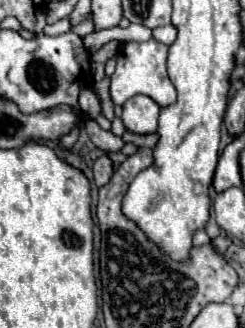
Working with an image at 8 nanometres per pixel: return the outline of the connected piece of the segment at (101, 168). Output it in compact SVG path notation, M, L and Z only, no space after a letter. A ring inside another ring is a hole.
M102 155L96 159L94 163L94 181L98 187L106 185L110 181L110 177L114 175L114 167L112 167L112 159L108 155Z

